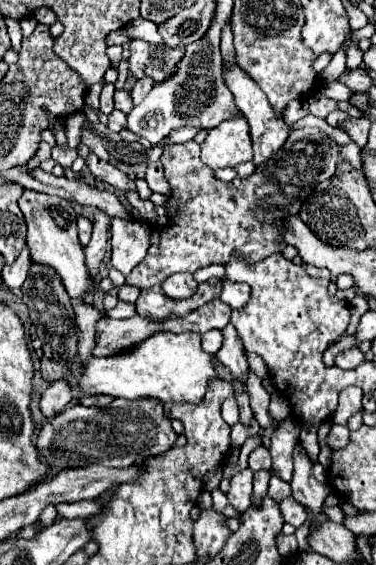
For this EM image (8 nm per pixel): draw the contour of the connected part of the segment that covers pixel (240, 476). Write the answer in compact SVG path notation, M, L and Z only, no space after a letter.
M243 469L231 477L231 489L227 493L227 499L239 513L251 507L251 493L253 493L253 471L251 469Z

